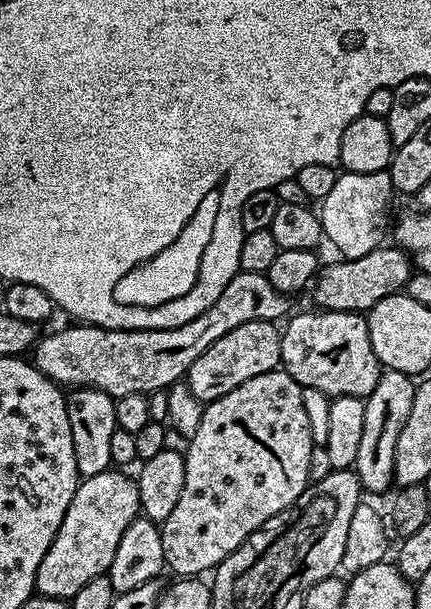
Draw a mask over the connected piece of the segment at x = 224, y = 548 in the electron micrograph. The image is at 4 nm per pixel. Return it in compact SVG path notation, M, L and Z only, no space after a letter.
M277 368L262 376L254 376L254 380L246 380L246 384L226 392L226 396L204 406L202 420L198 424L198 432L194 432L189 437L189 448L184 454L186 484L182 488L182 496L178 496L178 504L175 506L174 512L170 512L170 516L166 516L166 520L160 526L164 565L169 571L173 570L173 575L200 576L205 573L203 570L215 571L220 562L226 560L226 556L230 556L230 552L237 550L258 527L266 524L266 520L270 520L270 516L278 516L278 512L282 512L290 504L294 504L294 500L298 500L298 496L310 485L308 469L310 468L310 452L314 443L310 436L310 420L306 420L306 407L302 404L303 395L304 390L300 385L283 368Z

